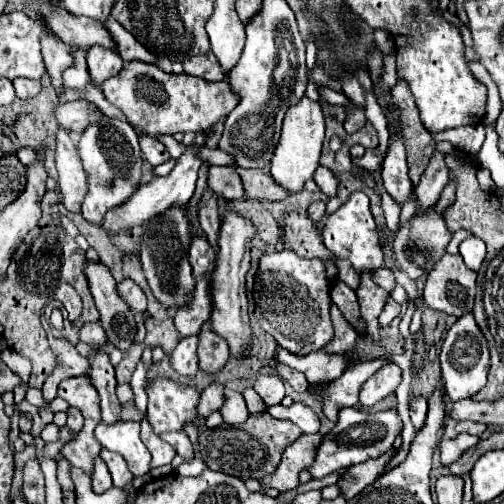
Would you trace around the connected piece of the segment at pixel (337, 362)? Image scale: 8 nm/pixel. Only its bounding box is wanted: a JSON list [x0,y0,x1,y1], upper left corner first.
[277,348,345,384]

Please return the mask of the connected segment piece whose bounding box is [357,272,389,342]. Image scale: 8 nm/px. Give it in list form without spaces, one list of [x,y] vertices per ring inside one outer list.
[[[371,272],[361,276],[361,286],[357,288],[357,300],[361,308],[361,318],[365,322],[367,334],[377,342],[379,340],[378,317],[385,306],[389,293],[371,280]]]

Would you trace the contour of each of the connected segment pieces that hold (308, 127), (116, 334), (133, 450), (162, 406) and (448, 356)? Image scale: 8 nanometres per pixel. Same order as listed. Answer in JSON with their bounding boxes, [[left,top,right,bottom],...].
[[271,96,325,194],[83,260,137,350],[95,422,149,476],[145,376,207,436],[439,314,489,402]]

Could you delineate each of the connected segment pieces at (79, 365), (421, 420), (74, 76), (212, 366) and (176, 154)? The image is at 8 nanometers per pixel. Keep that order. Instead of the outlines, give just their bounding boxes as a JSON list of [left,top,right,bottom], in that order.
[[41,336,89,402],[411,398,427,430],[63,48,91,90],[197,322,229,372],[157,134,187,160]]

